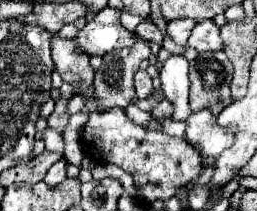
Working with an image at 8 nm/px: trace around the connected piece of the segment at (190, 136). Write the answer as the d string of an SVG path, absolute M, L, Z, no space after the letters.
M209 110L193 112L185 124L185 140L195 146L203 158L217 158L217 154L233 144L233 130L221 130Z

